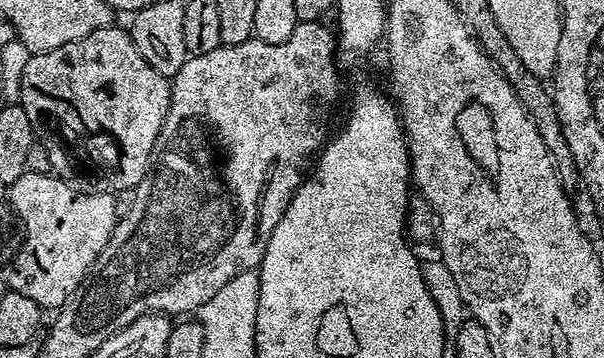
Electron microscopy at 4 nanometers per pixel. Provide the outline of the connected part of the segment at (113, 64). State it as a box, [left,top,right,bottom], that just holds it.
[21,26,170,186]

